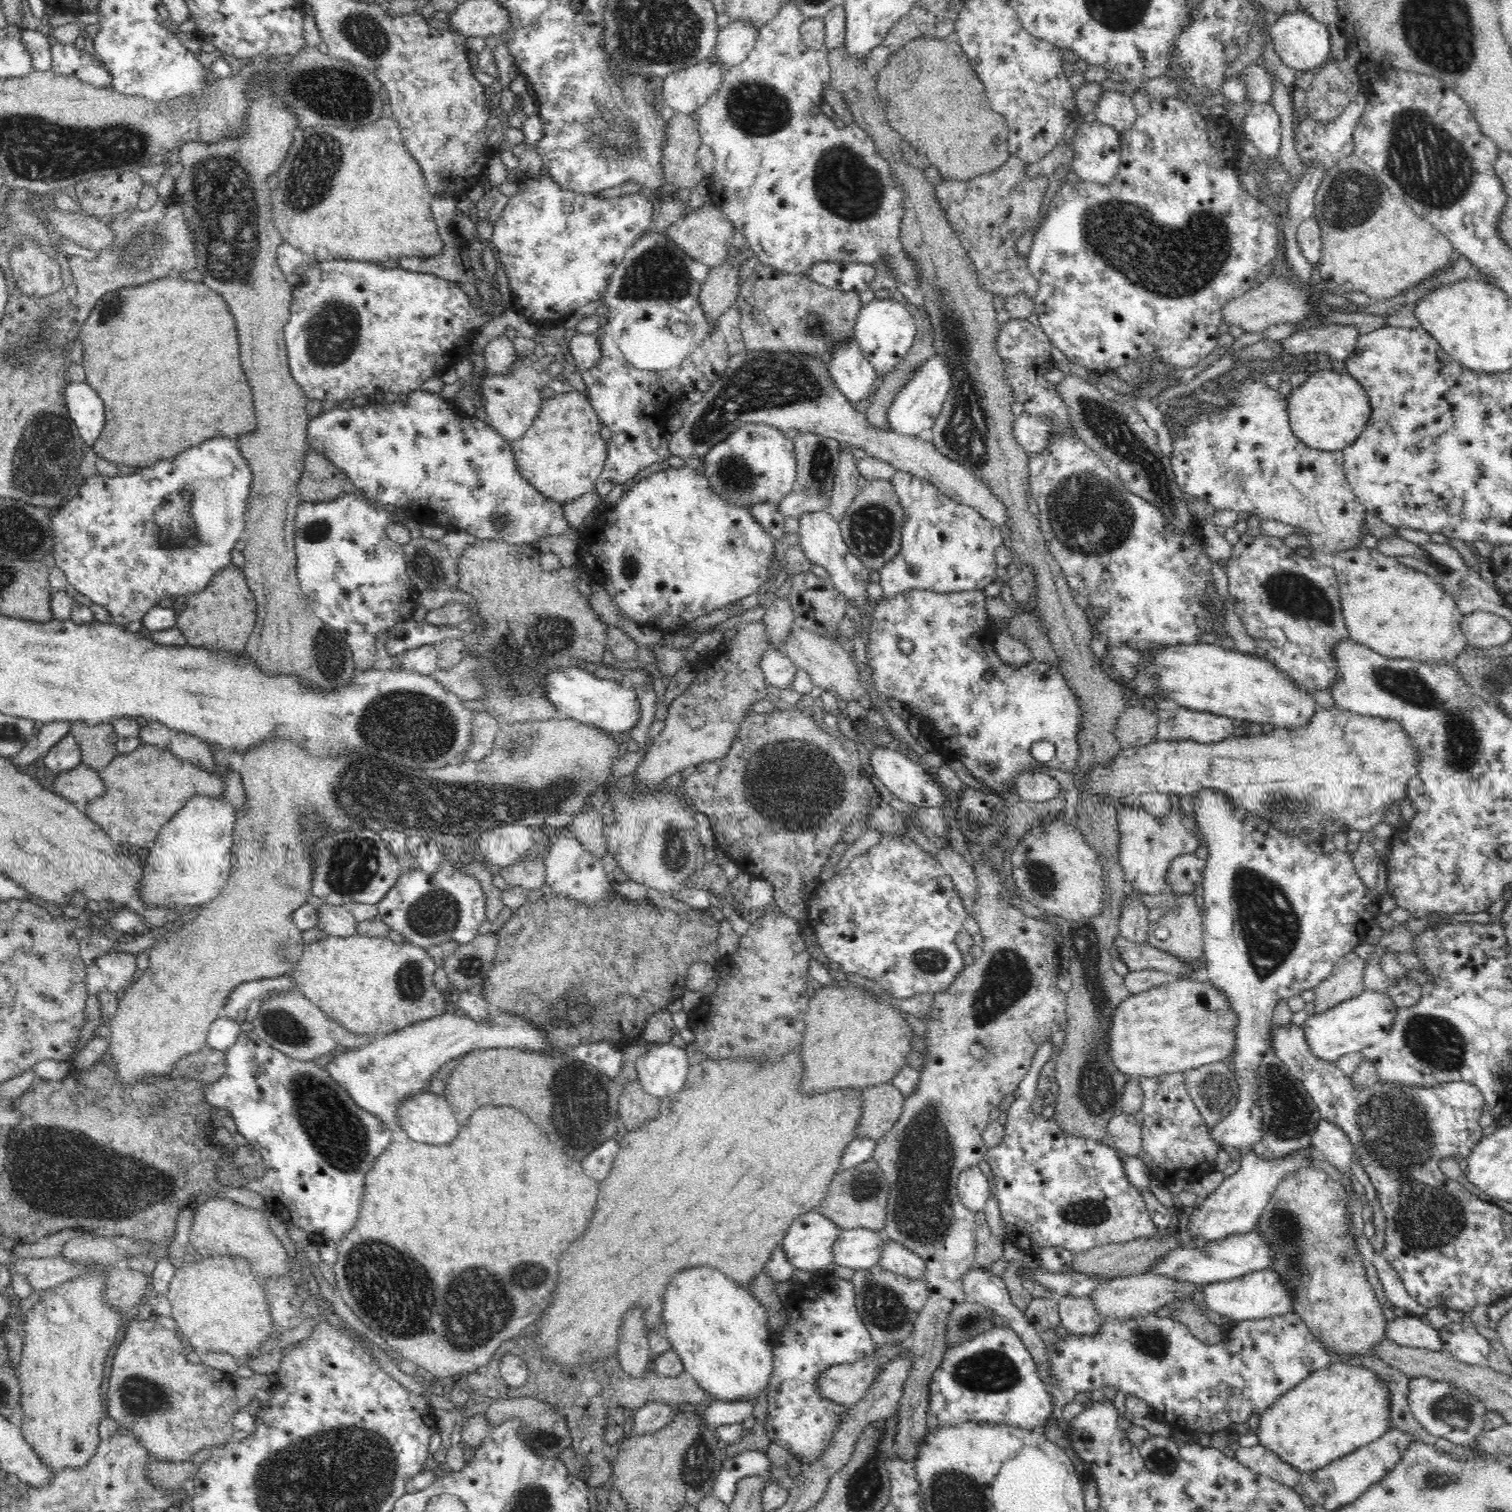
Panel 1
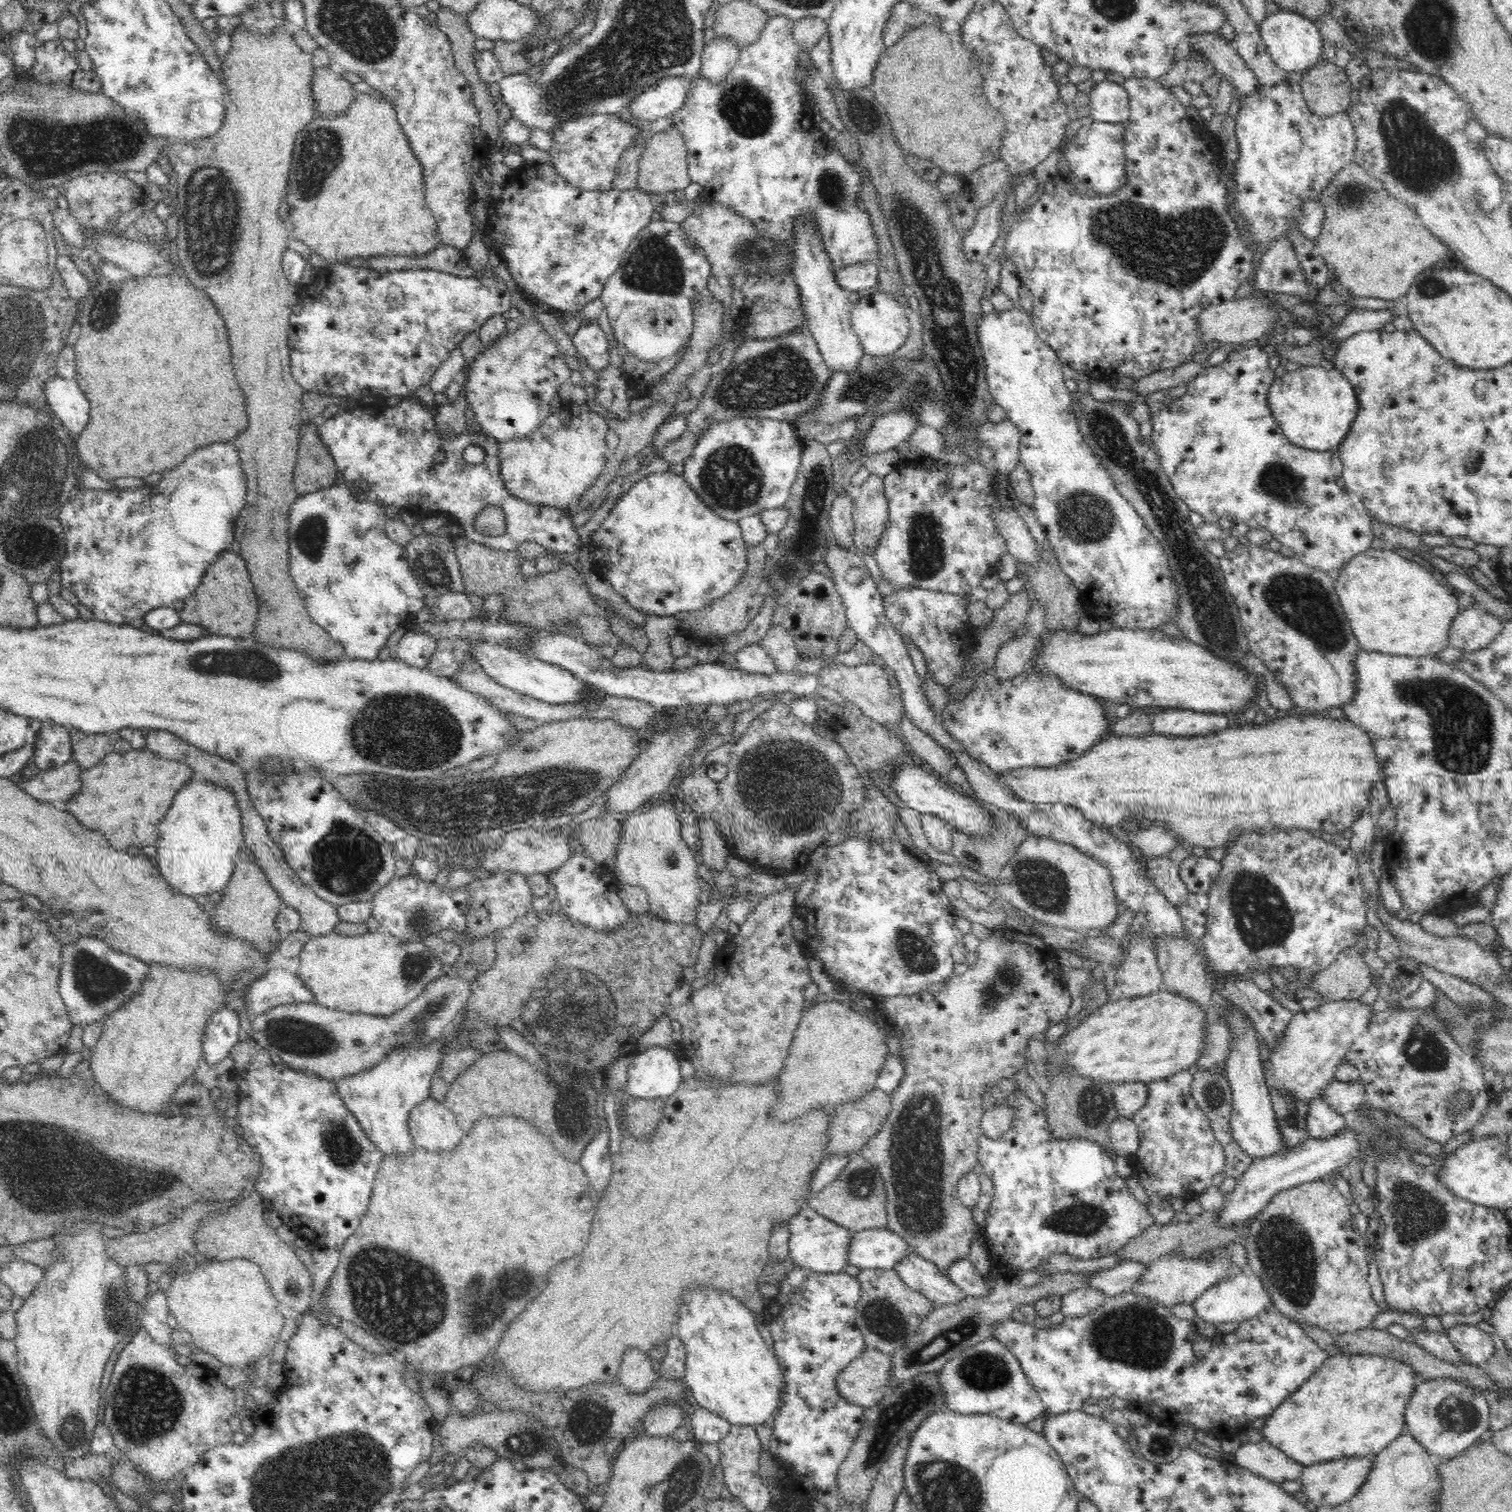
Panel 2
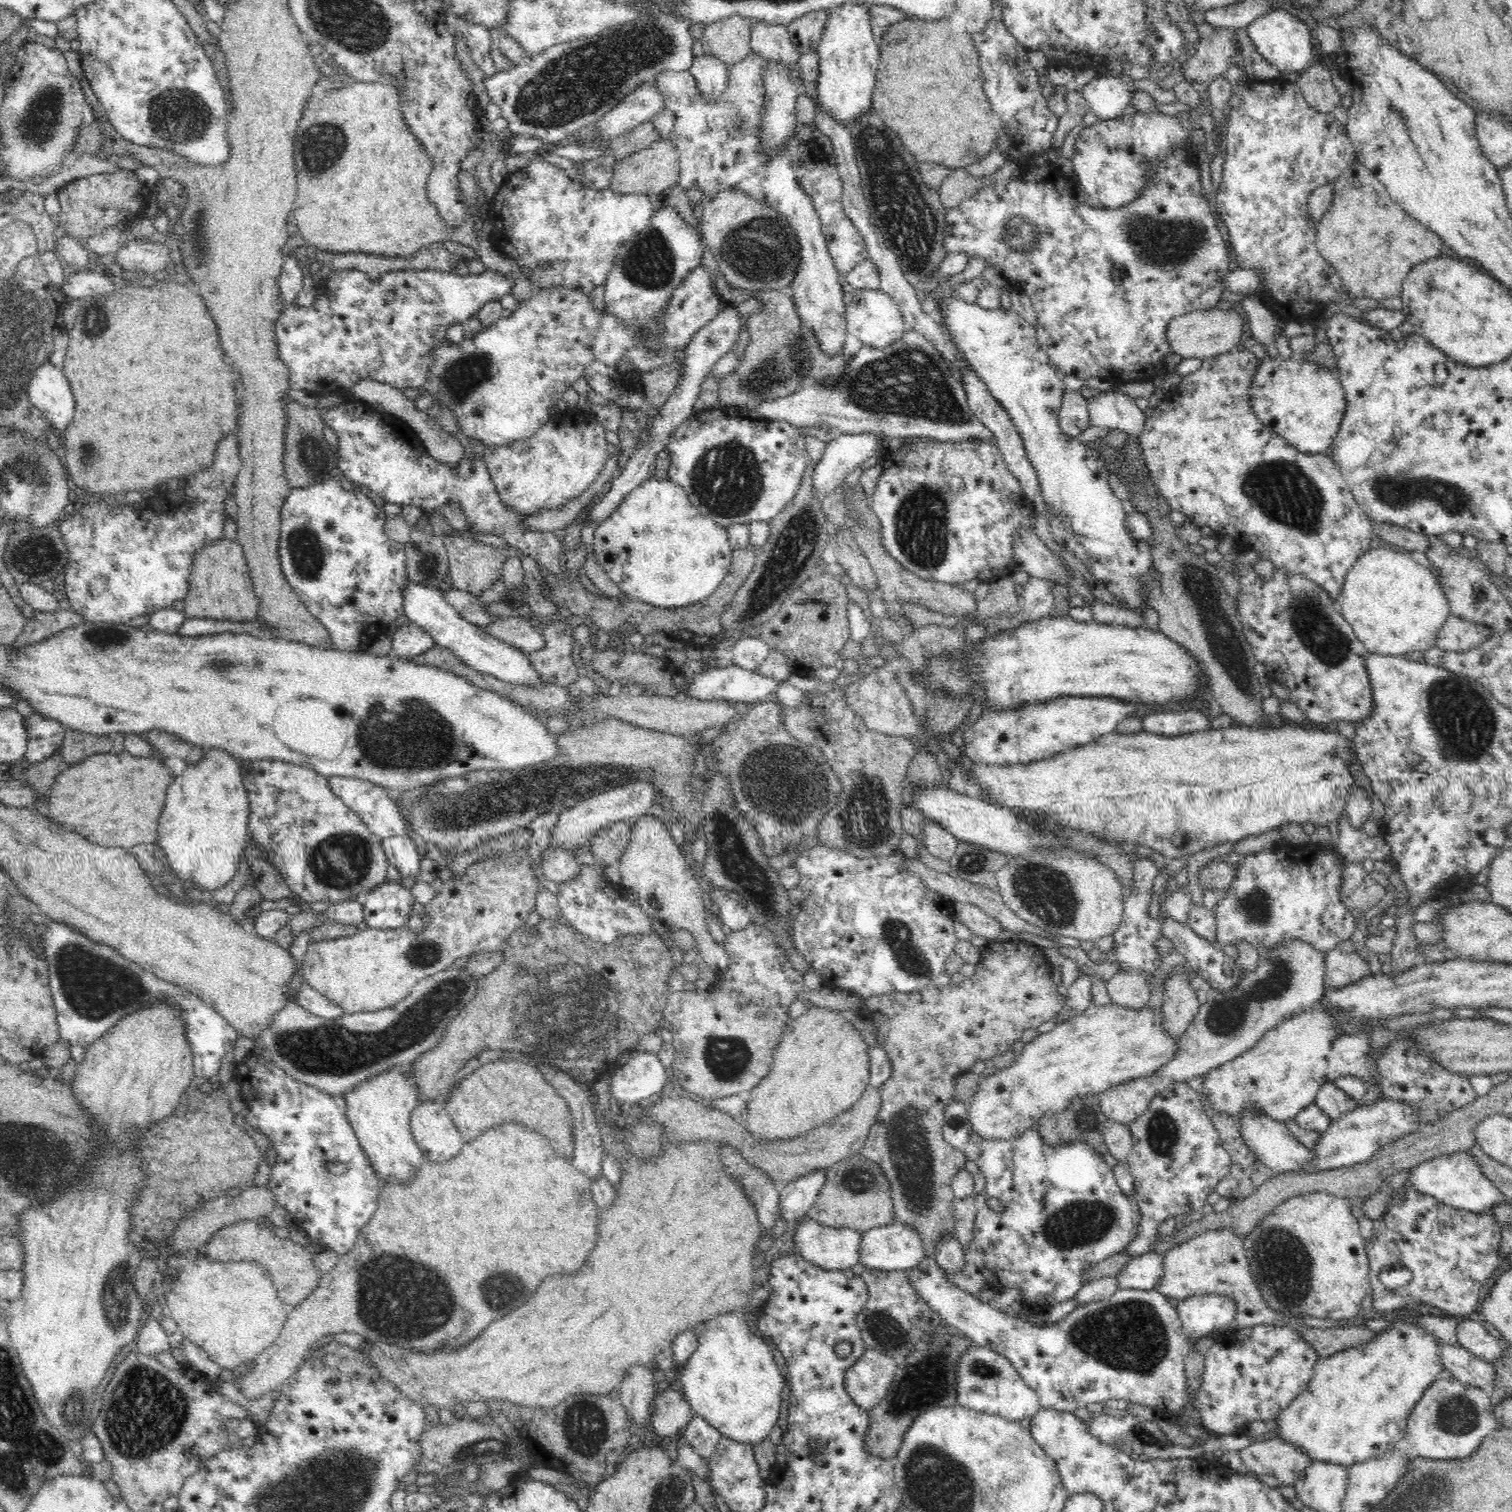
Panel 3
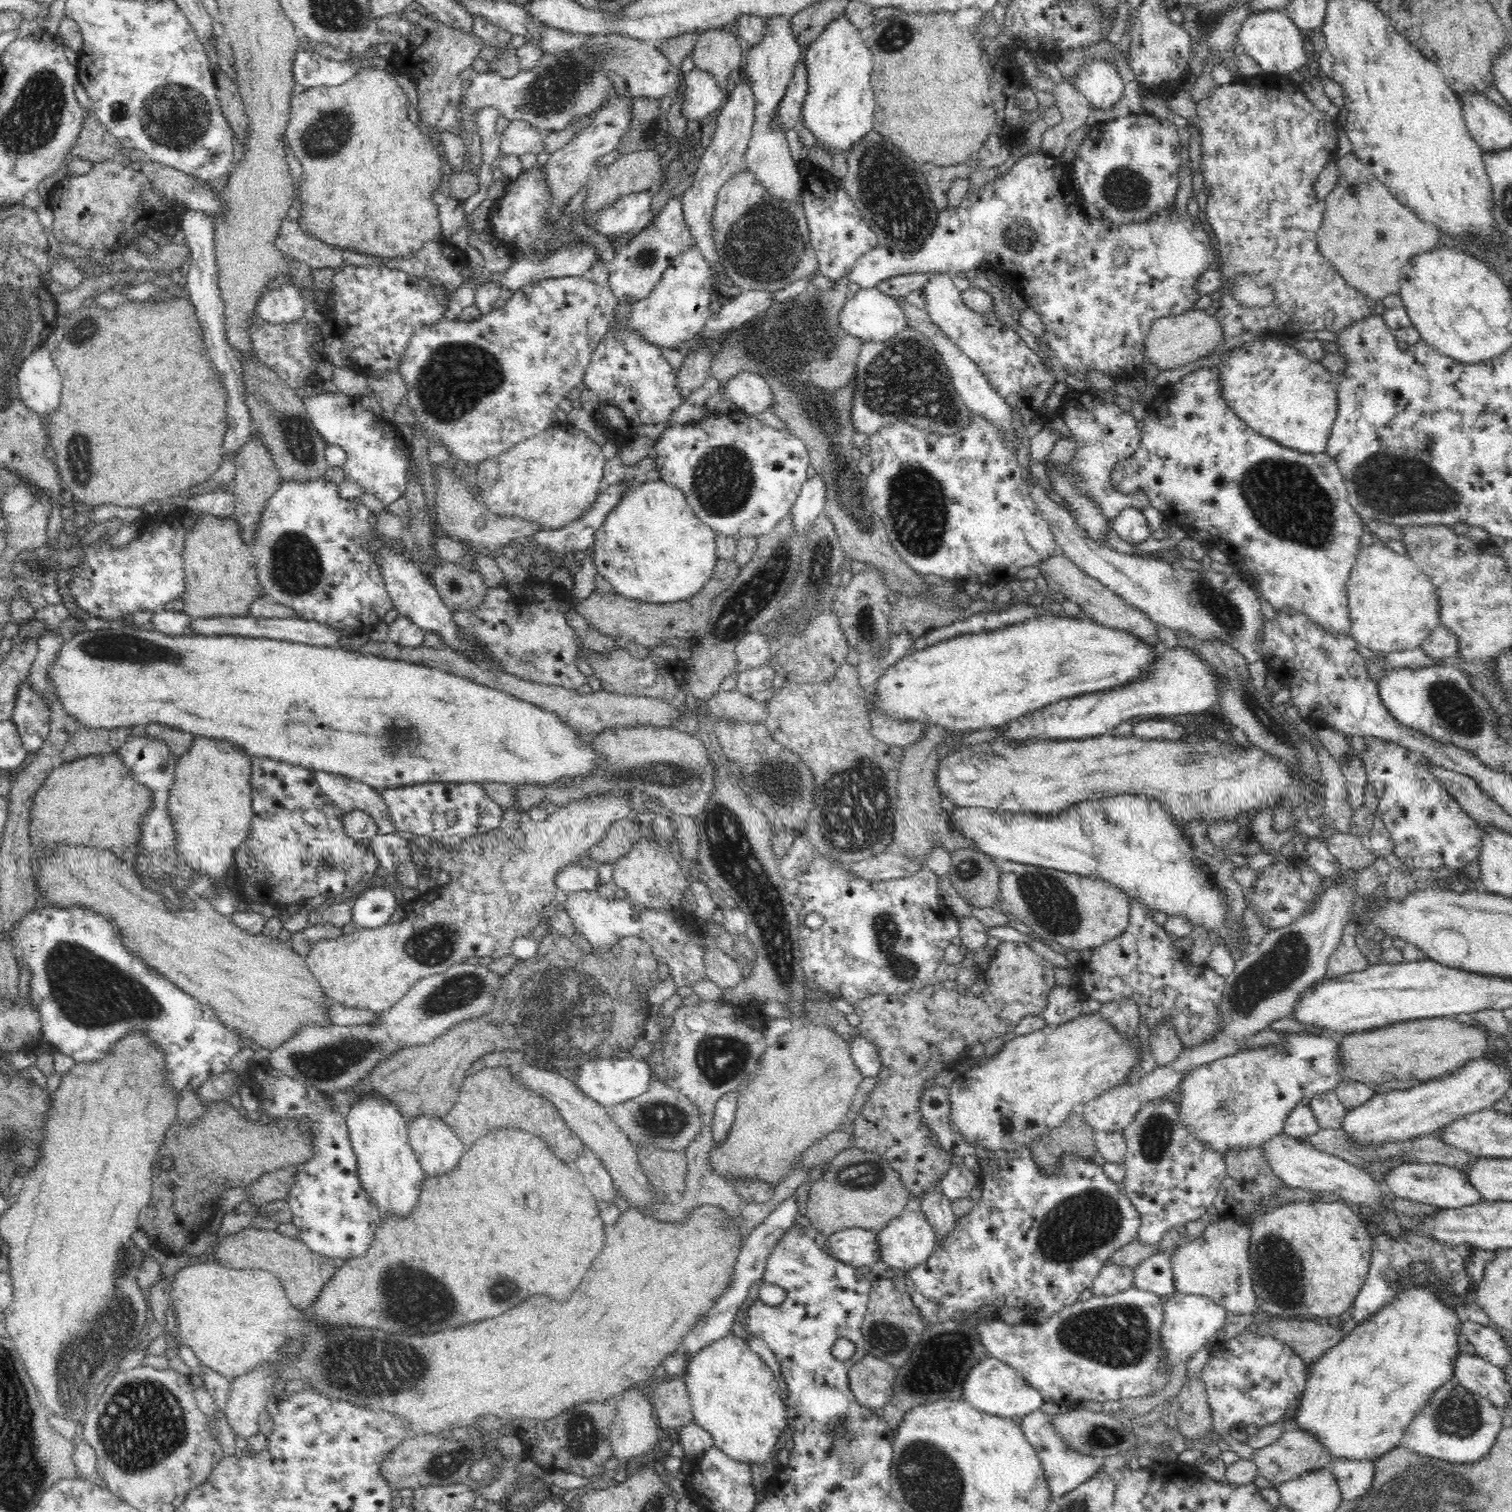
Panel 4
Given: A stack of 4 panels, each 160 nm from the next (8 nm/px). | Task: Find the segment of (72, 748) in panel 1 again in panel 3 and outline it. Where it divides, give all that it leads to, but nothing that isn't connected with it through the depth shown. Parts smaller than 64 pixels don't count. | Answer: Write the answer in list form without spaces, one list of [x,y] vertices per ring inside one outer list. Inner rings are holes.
[[[33,710],[32,716],[24,717],[27,732],[26,758],[32,763],[42,762],[60,750],[66,728],[52,718]]]

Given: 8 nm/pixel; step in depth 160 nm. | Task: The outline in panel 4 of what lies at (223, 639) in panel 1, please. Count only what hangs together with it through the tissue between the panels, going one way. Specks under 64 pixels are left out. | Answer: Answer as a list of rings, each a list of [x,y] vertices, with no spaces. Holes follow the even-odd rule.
[[[205,513],[188,529],[183,550],[183,571],[185,572],[186,596],[184,612],[194,619],[212,617],[244,617],[249,614],[249,606],[260,595],[257,591],[257,570],[252,547],[240,536],[238,523],[232,516],[219,517]]]

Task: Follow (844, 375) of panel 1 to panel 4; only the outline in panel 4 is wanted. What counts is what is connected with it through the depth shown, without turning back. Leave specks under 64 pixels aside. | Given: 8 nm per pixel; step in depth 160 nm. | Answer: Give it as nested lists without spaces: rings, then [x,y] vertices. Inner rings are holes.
[[[782,15],[763,18],[767,33],[754,46],[745,46],[743,69],[750,81],[755,98],[755,122],[752,136],[745,152],[745,169],[754,174],[766,193],[778,200],[802,199],[802,178],[797,163],[790,155],[786,132],[775,124],[776,111],[788,88],[796,65],[803,58],[802,46],[792,33],[792,21]]]

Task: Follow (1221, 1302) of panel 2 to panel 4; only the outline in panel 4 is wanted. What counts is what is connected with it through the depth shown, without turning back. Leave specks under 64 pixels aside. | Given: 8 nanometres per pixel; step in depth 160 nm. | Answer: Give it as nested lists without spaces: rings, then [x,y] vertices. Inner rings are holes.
[[[1178,1291],[1173,1292],[1168,1300],[1163,1303],[1163,1321],[1162,1326],[1159,1328],[1163,1356],[1165,1356],[1163,1366],[1173,1369],[1178,1365],[1186,1364],[1199,1350],[1207,1348],[1208,1344],[1220,1335],[1220,1328],[1226,1322],[1226,1311],[1224,1307],[1218,1306],[1213,1300],[1205,1296],[1187,1295]]]

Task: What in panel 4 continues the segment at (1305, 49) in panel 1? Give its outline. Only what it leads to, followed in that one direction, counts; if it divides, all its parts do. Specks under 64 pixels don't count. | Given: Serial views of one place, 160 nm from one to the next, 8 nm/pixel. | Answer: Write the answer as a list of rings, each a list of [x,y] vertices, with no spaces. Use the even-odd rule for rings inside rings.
[[[1261,10],[1251,15],[1239,28],[1237,39],[1243,52],[1251,56],[1262,68],[1264,74],[1271,73],[1278,78],[1286,78],[1289,72],[1303,71],[1306,62],[1304,32],[1300,30],[1283,10]]]

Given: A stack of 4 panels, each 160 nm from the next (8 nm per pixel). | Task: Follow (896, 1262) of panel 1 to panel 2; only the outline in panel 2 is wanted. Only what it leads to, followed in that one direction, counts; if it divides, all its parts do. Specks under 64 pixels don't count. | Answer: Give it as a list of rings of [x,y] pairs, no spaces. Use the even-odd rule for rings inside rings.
[[[910,1253],[895,1269],[900,1278],[914,1290],[924,1295],[934,1307],[944,1304],[958,1304],[966,1298],[966,1292],[945,1276],[936,1264]]]

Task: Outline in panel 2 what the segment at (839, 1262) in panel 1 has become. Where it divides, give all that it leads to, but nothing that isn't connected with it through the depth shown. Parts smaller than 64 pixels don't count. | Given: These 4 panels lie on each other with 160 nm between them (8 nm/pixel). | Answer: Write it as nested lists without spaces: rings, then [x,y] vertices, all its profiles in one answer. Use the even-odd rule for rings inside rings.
[[[871,1228],[853,1233],[848,1264],[862,1269],[896,1269],[910,1254],[906,1239],[890,1229]]]

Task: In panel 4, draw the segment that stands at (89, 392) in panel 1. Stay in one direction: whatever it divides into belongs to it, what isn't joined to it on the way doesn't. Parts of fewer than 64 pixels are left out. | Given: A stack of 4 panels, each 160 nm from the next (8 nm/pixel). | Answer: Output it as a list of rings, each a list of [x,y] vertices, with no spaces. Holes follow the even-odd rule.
[[[44,345],[34,347],[17,372],[19,397],[30,410],[41,416],[48,415],[61,401],[60,378],[51,351]]]

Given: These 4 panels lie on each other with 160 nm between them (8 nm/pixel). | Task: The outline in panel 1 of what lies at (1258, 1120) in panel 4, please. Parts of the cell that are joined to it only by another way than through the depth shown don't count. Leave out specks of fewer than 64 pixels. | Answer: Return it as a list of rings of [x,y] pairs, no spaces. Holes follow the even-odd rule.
[[[1366,989],[1357,997],[1345,1000],[1324,1012],[1309,1014],[1301,1029],[1314,1056],[1326,1062],[1337,1062],[1344,1054],[1361,1052],[1363,1048],[1378,1043],[1390,1030],[1397,1008],[1397,1004],[1386,992]]]

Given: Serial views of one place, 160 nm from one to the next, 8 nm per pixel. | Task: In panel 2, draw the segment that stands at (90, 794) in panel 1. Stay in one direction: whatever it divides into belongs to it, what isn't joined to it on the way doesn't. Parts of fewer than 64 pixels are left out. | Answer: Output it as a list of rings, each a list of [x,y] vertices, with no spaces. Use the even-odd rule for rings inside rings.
[[[71,758],[55,769],[40,771],[18,787],[38,802],[68,801],[82,788],[82,771]]]

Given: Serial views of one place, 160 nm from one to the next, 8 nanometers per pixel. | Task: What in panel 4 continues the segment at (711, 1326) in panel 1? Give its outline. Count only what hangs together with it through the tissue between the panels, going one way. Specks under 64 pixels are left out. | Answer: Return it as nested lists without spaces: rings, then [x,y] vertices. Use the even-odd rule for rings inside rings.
[[[726,1334],[724,1338],[720,1338],[718,1340],[714,1340],[714,1342],[710,1342],[706,1346],[706,1348],[702,1348],[700,1352],[697,1352],[695,1355],[690,1356],[687,1361],[687,1368],[684,1372],[683,1378],[686,1383],[686,1388],[688,1391],[689,1400],[691,1401],[691,1406],[693,1409],[693,1421],[701,1426],[704,1430],[707,1430],[713,1438],[714,1446],[719,1448],[724,1454],[727,1454],[730,1458],[737,1460],[738,1462],[747,1462],[748,1464],[766,1464],[769,1461],[769,1457],[771,1453],[773,1453],[773,1448],[778,1444],[778,1440],[780,1440],[780,1436],[784,1434],[784,1428],[787,1425],[787,1404],[785,1404],[785,1400],[782,1399],[782,1392],[780,1391],[780,1387],[778,1387],[778,1381],[774,1377],[772,1370],[758,1357],[754,1351],[748,1347],[748,1340],[742,1339],[737,1335]]]

